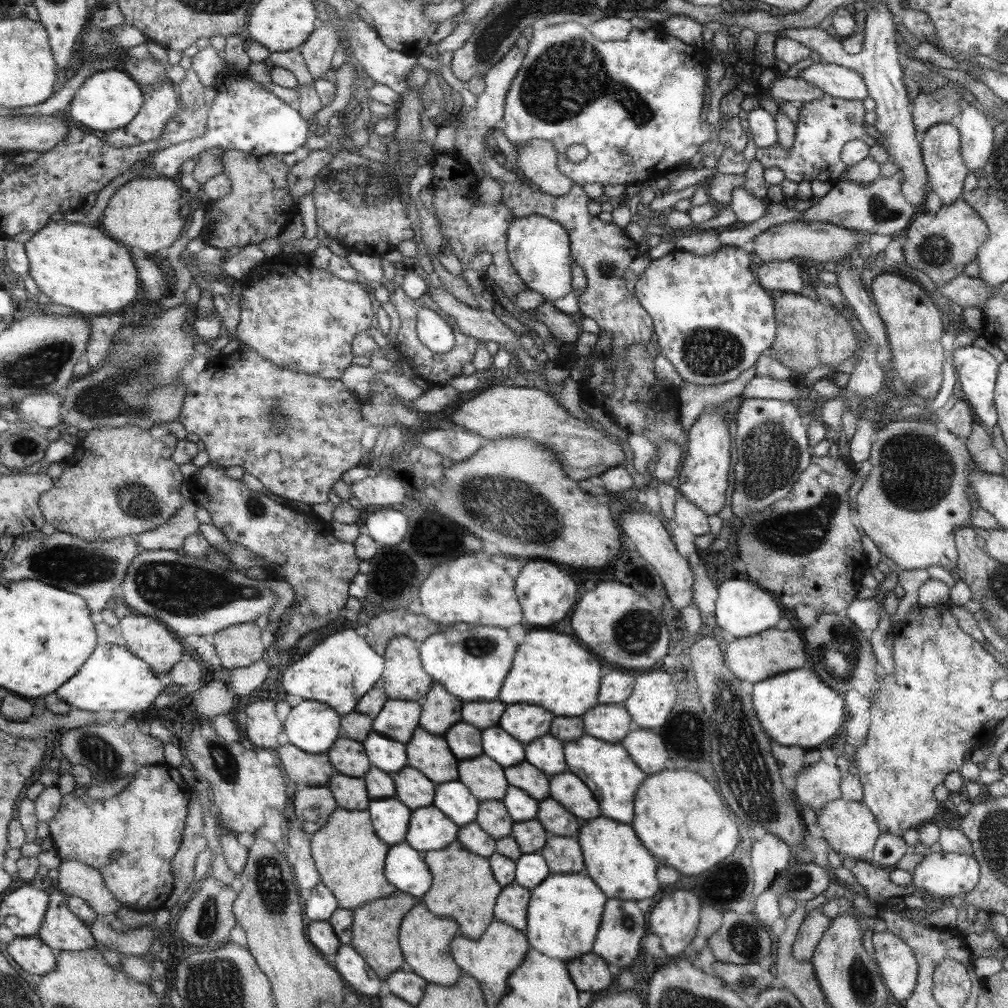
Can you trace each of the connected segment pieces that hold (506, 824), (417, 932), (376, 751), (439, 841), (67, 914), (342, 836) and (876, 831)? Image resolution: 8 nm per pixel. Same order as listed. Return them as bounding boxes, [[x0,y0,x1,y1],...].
[[477,800,515,840],[400,904,460,986],[364,732,409,772],[406,804,459,851],[37,890,101,951],[312,807,398,908],[816,799,881,859]]

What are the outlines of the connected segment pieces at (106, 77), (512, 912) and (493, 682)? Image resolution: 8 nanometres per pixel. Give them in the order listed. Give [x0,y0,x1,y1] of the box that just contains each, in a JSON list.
[[69,68,146,135],[495,881,530,930],[419,622,515,702]]

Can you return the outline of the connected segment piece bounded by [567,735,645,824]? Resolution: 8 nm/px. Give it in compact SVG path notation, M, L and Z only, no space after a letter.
M581 736L577 742L567 744L567 766L571 766L571 774L579 774L591 790L595 790L595 798L599 798L599 806L603 806L605 818L615 818L615 822L631 822L633 818L633 796L645 774L635 766L635 763L621 744L607 744L601 739Z

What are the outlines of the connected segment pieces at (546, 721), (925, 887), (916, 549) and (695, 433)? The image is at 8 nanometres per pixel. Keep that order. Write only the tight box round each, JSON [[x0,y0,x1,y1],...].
[[503,706,553,742],[911,850,981,901],[854,421,972,573],[674,411,731,515]]

